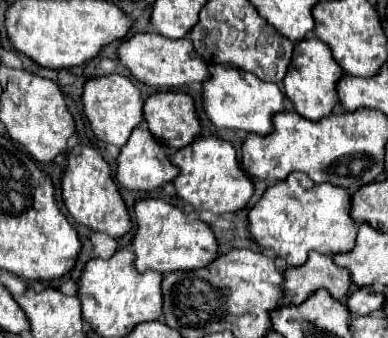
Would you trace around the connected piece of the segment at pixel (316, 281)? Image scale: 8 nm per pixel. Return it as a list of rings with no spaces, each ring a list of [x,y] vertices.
[[[310,252],[304,266],[288,268],[284,274],[284,296],[292,300],[292,304],[302,304],[320,288],[326,288],[336,300],[342,302],[350,294],[350,286],[350,272],[336,266],[332,256],[324,256],[320,252]]]

